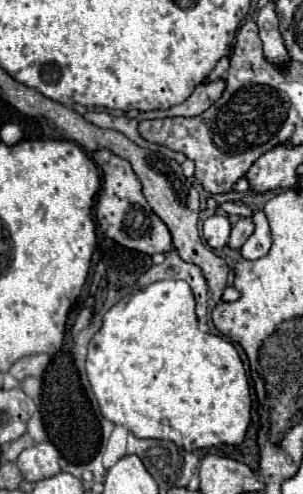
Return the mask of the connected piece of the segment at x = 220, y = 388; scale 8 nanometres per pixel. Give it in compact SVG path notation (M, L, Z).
M162 280L162 282L154 282L142 290L138 290L130 300L124 298L120 300L116 306L112 306L108 310L108 314L104 316L104 324L100 328L100 332L90 340L88 344L88 360L86 360L86 370L88 370L88 380L92 384L94 396L100 404L102 414L106 416L106 420L120 424L124 428L128 428L136 438L156 438L156 440L170 440L174 444L178 444L180 448L184 448L186 452L196 452L196 450L204 450L204 448L212 448L212 446L220 446L220 444L232 444L232 446L240 446L244 442L246 430L250 426L252 414L252 398L250 398L250 388L248 388L248 378L246 378L246 370L244 364L240 360L240 356L236 354L236 348L232 342L214 336L214 334L206 334L198 330L198 320L195 313L195 299L190 290L190 286L184 280Z

